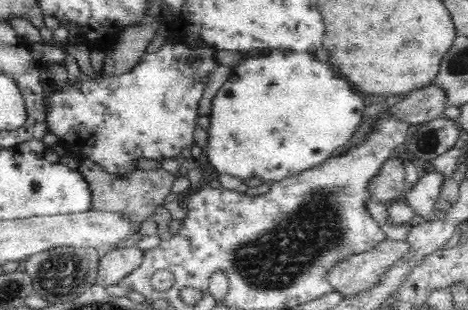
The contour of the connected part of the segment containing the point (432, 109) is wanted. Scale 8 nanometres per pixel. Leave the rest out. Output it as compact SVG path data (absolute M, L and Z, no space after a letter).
M432 82L420 90L408 92L400 104L390 107L384 113L390 113L392 117L415 127L444 116L444 110L448 107L446 102L446 91Z

